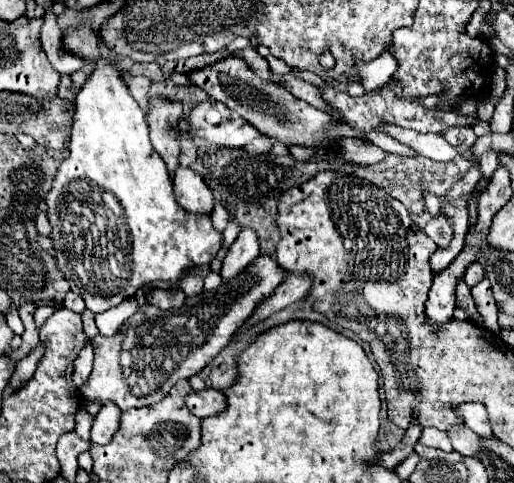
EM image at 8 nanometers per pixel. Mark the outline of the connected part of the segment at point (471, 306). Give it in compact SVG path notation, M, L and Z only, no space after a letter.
M461 277L459 283L457 283L457 307L461 307L467 313L469 321L473 321L473 323L477 323L481 327L483 325L483 317L477 311L477 305L475 305L475 299L471 295L471 289L463 281L465 279Z

